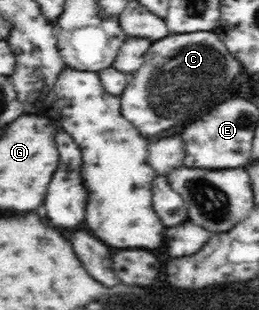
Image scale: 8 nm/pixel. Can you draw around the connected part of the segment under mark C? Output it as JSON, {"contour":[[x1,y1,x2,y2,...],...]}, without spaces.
{"contour":[[195,31,194,34,170,34,164,39,150,45,145,60,140,69,128,78,128,85,120,96,122,115,145,137,152,138,162,135,168,129,188,123,192,117,198,119,207,114,210,105,216,105,231,91,232,79,242,71,240,61,234,58,228,48,219,39,219,36,211,31]]}

